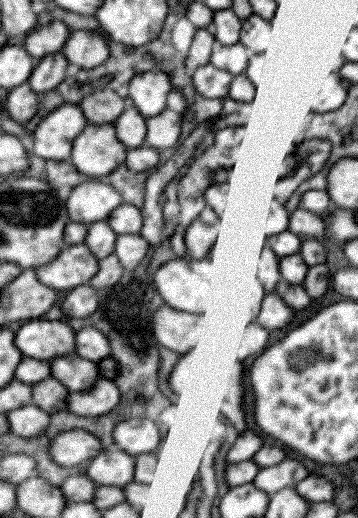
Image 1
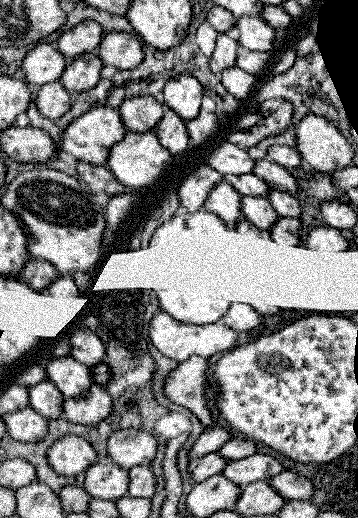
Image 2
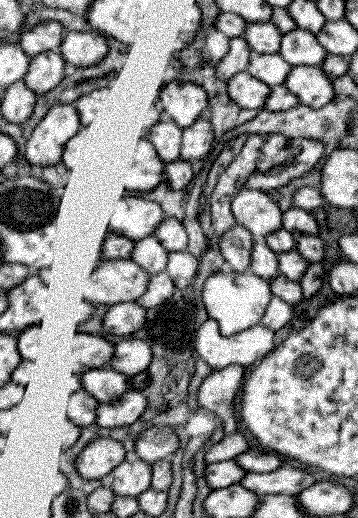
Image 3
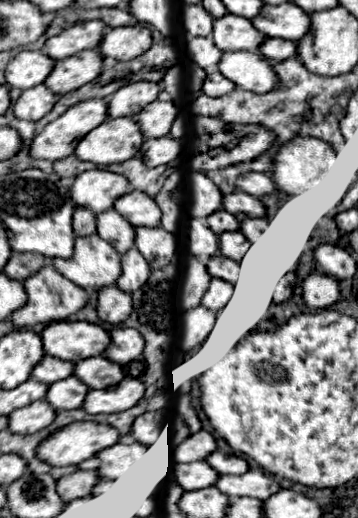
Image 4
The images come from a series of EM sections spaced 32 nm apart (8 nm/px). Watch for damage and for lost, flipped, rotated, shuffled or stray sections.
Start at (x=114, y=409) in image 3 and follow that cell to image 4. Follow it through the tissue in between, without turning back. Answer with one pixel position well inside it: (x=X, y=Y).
(x=123, y=398)

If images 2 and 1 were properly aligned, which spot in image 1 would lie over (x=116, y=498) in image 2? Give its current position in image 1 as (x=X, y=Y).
(x=120, y=484)

